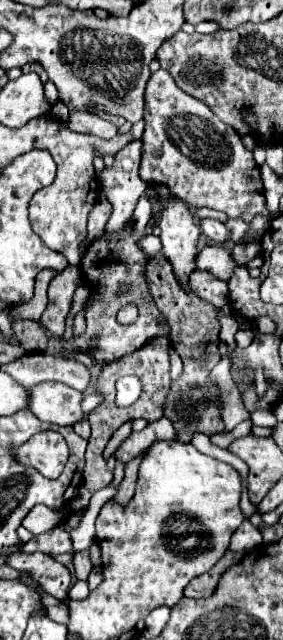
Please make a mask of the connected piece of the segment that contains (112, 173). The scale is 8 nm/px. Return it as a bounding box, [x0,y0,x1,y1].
[98,142,148,232]

